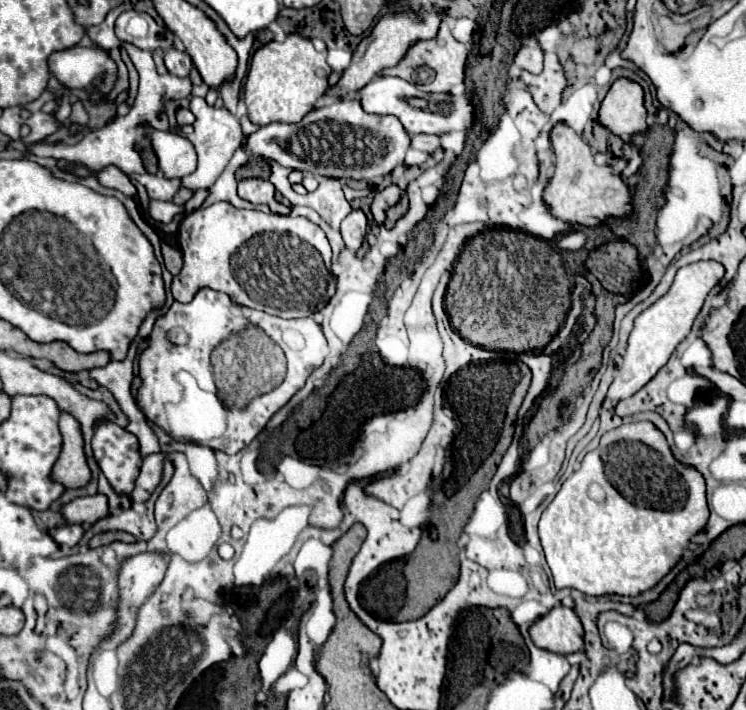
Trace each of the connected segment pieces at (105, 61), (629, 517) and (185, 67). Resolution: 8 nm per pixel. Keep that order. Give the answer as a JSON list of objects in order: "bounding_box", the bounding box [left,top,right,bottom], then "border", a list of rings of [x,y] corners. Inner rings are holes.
[{"bounding_box":[49,46,117,90],"border":[[[73,46],[57,50],[49,56],[49,72],[69,90],[89,90],[95,78],[113,74],[113,86],[117,80],[117,64],[109,52],[97,46]]]},{"bounding_box":[539,422,707,596],"border":[[[631,422],[603,434],[599,446],[585,454],[579,470],[563,482],[553,502],[541,514],[539,538],[557,590],[573,588],[587,596],[637,596],[653,588],[679,562],[691,538],[705,528],[707,518],[703,476],[675,460],[665,436],[651,422]],[[591,486],[595,490],[593,508],[599,516],[591,516]]]},{"bounding_box":[165,48,193,76],"border":[[[171,48],[165,54],[165,64],[167,64],[167,70],[175,76],[189,76],[189,70],[193,66],[191,56],[187,52],[179,52],[175,48]]]}]

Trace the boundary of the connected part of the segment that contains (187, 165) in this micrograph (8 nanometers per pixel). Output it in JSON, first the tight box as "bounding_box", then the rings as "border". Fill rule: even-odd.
{"bounding_box":[147,128,197,178],"border":[[[147,128],[147,138],[153,144],[159,170],[167,178],[183,178],[195,170],[197,156],[193,144],[187,138],[177,132],[163,132],[157,128]]]}

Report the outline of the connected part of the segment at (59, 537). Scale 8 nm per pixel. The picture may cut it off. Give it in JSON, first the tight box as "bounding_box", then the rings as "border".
{"bounding_box":[51,524,83,546],"border":[[[63,524],[63,526],[55,528],[55,532],[51,532],[51,536],[57,544],[75,546],[83,536],[83,528],[79,524]]]}

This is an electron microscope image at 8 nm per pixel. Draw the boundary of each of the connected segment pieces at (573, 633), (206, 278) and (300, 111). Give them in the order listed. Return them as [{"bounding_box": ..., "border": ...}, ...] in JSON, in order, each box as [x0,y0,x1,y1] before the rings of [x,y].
[{"bounding_box":[529,606,583,654],"border":[[[555,606],[529,628],[529,636],[537,648],[571,654],[583,650],[583,626],[573,608]]]},{"bounding_box":[171,202,335,318],"border":[[[217,202],[217,204],[207,206],[207,208],[197,208],[197,210],[193,210],[191,214],[187,214],[181,220],[181,224],[179,224],[179,246],[181,246],[183,262],[185,264],[183,264],[181,272],[173,278],[173,284],[171,284],[171,292],[173,292],[173,298],[177,302],[191,302],[191,298],[197,294],[199,288],[209,286],[213,290],[221,290],[221,292],[229,294],[231,300],[241,304],[241,306],[263,310],[263,312],[269,312],[269,314],[275,314],[275,316],[281,316],[281,318],[303,318],[303,316],[311,316],[317,310],[317,304],[325,304],[333,296],[333,292],[335,292],[335,278],[329,272],[329,266],[331,266],[331,246],[327,242],[325,232],[319,226],[315,226],[313,222],[309,222],[307,218],[263,214],[263,212],[255,212],[255,210],[239,210],[239,208],[235,208],[235,206],[227,204],[227,202]]]},{"bounding_box":[243,34,331,126],"border":[[[289,34],[285,42],[271,42],[259,48],[249,66],[243,100],[247,116],[253,124],[265,126],[271,122],[299,122],[315,108],[315,102],[327,92],[327,76],[331,68],[327,64],[327,52],[319,52],[307,38]]]}]

